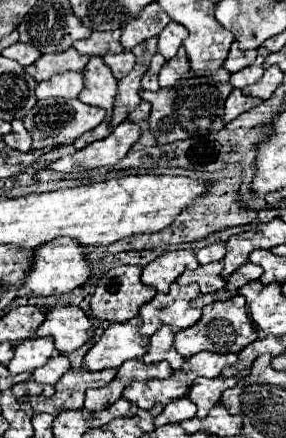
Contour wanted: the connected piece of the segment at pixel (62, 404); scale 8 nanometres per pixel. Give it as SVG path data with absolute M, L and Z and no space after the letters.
M68 370L56 384L56 394L52 398L44 396L30 396L30 404L34 412L46 414L60 414L64 410L78 410L84 404L84 392L88 388L102 388L110 380L114 380L116 370L102 370L102 372L88 372L88 370Z

